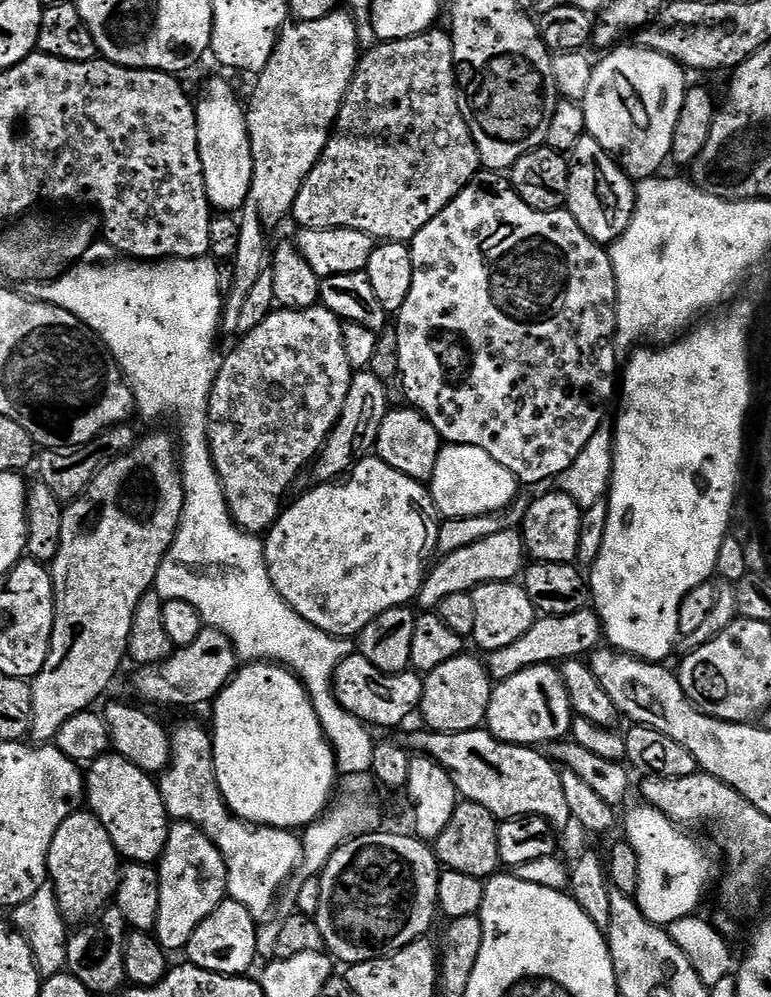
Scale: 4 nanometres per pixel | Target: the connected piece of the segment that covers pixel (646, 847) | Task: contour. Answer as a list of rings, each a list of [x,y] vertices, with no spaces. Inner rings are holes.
[[[637,802],[628,813],[622,816],[622,832],[626,835],[626,843],[634,846],[634,854],[638,854],[638,890],[634,897],[642,914],[652,924],[667,926],[678,922],[678,918],[686,918],[697,911],[700,899],[708,888],[708,879],[712,876],[712,860],[704,853],[704,848],[695,840],[695,835],[689,834],[681,825],[666,818],[656,808]]]

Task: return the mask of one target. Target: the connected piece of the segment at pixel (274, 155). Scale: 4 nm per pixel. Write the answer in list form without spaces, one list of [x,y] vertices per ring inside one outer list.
[[[337,10],[326,14],[326,18],[318,18],[317,20],[302,20],[299,22],[288,22],[280,31],[279,39],[274,46],[273,53],[270,54],[270,60],[266,63],[264,69],[255,77],[256,89],[252,92],[252,101],[247,101],[246,115],[248,118],[248,137],[250,138],[250,150],[252,151],[252,189],[248,191],[248,203],[242,209],[242,215],[239,217],[240,233],[238,234],[238,250],[234,259],[231,261],[234,270],[234,286],[223,297],[222,300],[222,328],[230,334],[237,333],[238,317],[242,314],[242,305],[246,303],[246,298],[250,295],[250,289],[258,283],[258,278],[262,278],[262,274],[269,271],[270,268],[270,244],[268,248],[268,228],[276,228],[285,219],[291,217],[292,207],[298,198],[298,190],[302,190],[302,182],[306,182],[306,178],[310,174],[310,170],[314,170],[314,166],[320,160],[324,147],[328,145],[328,137],[330,129],[335,125],[336,115],[340,112],[342,102],[348,93],[350,82],[356,73],[356,65],[358,63],[358,37],[356,35],[356,21],[347,11]]]

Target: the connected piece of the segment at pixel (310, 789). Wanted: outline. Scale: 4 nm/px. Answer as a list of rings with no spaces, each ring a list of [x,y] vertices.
[[[271,662],[245,663],[217,694],[210,711],[218,786],[238,819],[265,828],[303,830],[328,811],[338,788],[336,756],[295,672]]]

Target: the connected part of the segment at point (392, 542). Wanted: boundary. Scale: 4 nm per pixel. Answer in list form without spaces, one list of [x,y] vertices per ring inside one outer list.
[[[369,454],[357,461],[346,479],[319,484],[320,486],[300,497],[298,502],[292,503],[289,507],[287,505],[281,511],[279,519],[267,531],[264,538],[264,557],[267,562],[267,572],[270,574],[273,584],[276,585],[276,589],[282,594],[284,601],[291,604],[292,609],[299,616],[306,618],[306,622],[318,626],[318,630],[328,632],[331,636],[337,638],[356,638],[359,637],[360,631],[366,626],[370,626],[370,622],[374,622],[374,618],[378,618],[378,614],[382,614],[391,608],[402,608],[411,605],[419,597],[420,588],[424,584],[426,575],[424,559],[427,558],[428,552],[430,556],[436,551],[434,533],[437,531],[438,524],[437,521],[432,521],[434,505],[429,489],[421,481],[394,470],[394,466],[390,466],[375,454]]]

